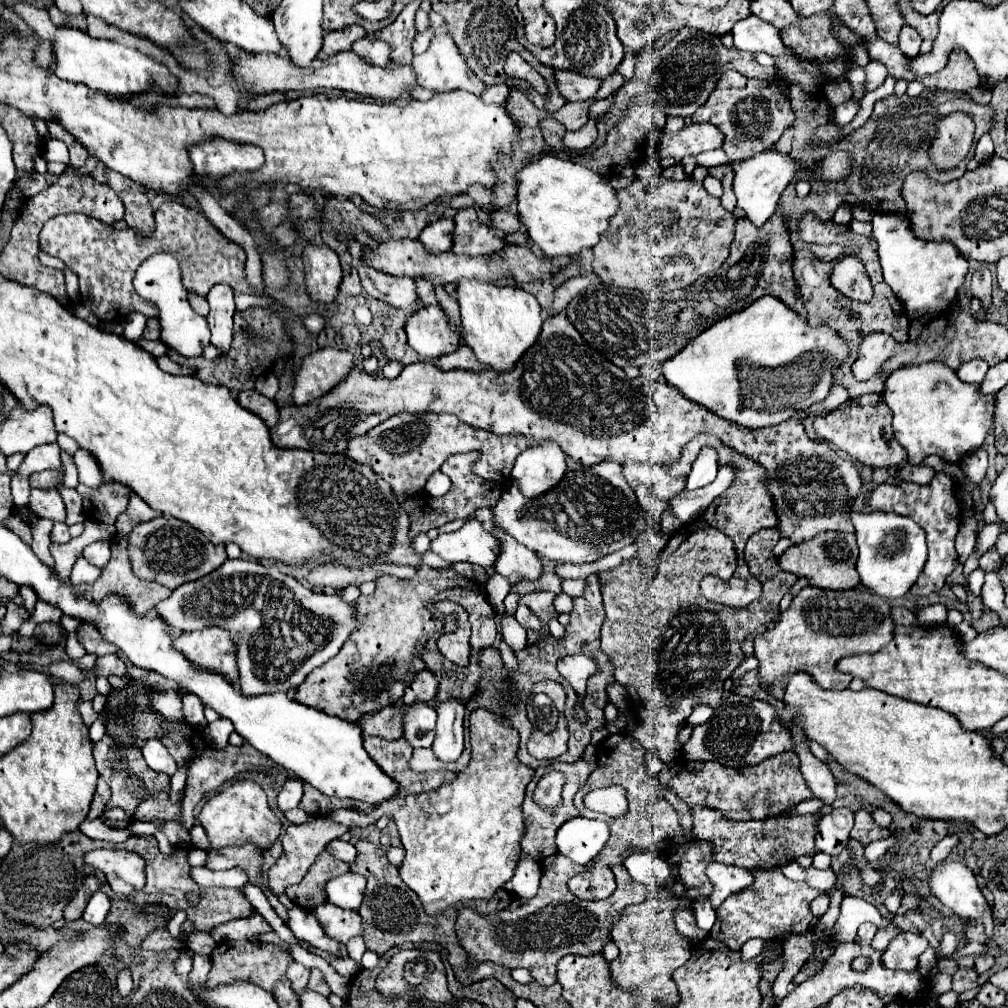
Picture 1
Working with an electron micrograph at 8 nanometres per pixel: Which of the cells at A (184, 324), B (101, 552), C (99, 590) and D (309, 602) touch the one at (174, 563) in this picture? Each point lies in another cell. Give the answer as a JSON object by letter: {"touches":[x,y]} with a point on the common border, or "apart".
{"A":"apart","B":"apart","C":{"touches":[136,575]},"D":{"touches":[201,576]}}

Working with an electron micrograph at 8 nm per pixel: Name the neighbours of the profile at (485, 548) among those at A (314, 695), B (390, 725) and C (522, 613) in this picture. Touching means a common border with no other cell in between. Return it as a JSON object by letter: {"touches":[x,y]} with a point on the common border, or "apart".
{"A":{"touches":[472,564]},"B":"apart","C":"apart"}

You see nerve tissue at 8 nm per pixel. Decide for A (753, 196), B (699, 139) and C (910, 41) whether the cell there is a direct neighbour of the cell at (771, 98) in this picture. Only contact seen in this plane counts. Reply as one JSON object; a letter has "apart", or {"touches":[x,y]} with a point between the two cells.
{"A":{"touches":[758,153]},"B":{"touches":[713,125]},"C":"apart"}

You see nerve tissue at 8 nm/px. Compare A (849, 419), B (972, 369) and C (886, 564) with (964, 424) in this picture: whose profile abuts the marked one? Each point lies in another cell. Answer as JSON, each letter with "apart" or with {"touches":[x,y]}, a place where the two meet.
{"A":{"touches":[893,430]},"B":{"touches":[964,381]},"C":"apart"}

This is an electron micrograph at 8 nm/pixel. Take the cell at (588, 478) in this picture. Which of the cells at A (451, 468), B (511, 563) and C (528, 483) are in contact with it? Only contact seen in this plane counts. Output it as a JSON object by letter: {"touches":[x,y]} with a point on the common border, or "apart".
{"A":{"touches":[499,498]},"B":{"touches":[515,540]},"C":{"touches":[540,495]}}

